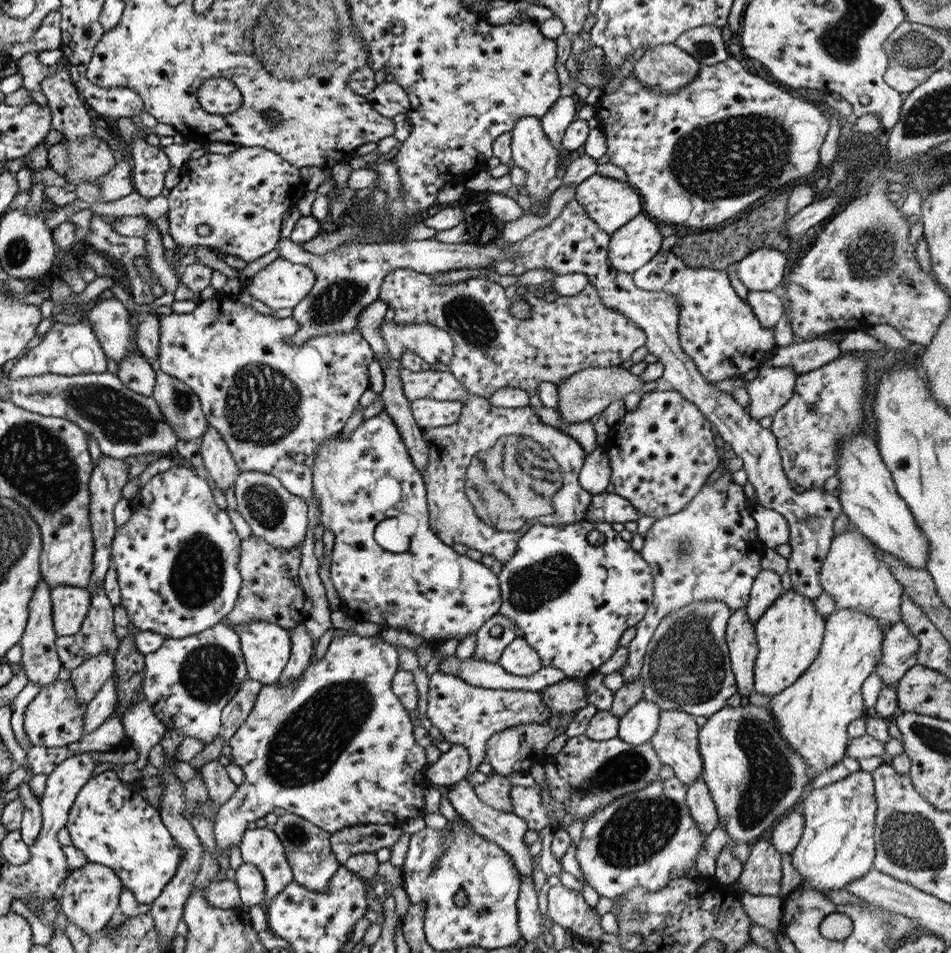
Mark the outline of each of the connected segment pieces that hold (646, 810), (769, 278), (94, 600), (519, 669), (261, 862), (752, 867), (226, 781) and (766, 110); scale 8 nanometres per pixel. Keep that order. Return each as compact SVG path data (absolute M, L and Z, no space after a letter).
M676 776L669 779L658 778L638 792L620 796L588 817L575 857L585 880L600 896L614 899L630 892L635 886L656 892L673 878L684 876L687 870L695 866L707 836L702 835L700 828L696 826L697 822L691 817L686 795L687 786Z
M758 247L737 263L737 278L749 291L777 291L788 262L781 250Z
M96 588L91 592L91 604L88 610L88 615L80 628L80 631L72 636L57 636L55 640L55 647L62 661L62 668L72 670L80 666L85 660L93 656L101 655L102 653L110 653L114 655L119 647L120 640L115 632L115 624L113 622L113 606L104 588Z
M518 636L507 644L499 663L512 676L532 676L543 667L538 653L523 636Z
M266 827L246 830L239 848L243 862L253 864L262 873L265 882L264 906L268 906L293 881L284 845L274 830Z
M758 838L750 847L749 858L737 881L750 894L780 896L781 852L773 846L771 838Z
M212 760L199 768L199 774L206 785L209 800L216 806L228 802L236 792L237 785L228 777L225 762Z
M729 56L725 61L716 65L700 66L700 73L696 75L696 79L686 87L678 88L677 93L652 91L652 88L640 85L640 81L631 72L618 90L611 94L605 94L605 96L606 110L612 114L612 116L608 116L608 122L612 118L614 120L620 118L620 130L606 130L608 148L606 156L608 156L608 160L625 170L628 176L627 182L640 193L642 205L644 205L643 212L648 218L655 222L666 223L676 229L688 226L688 228L700 228L704 232L718 228L722 225L722 222L735 220L736 216L744 214L749 206L758 202L760 198L768 196L770 192L780 190L784 184L792 184L792 182L796 182L800 178L811 177L820 168L819 152L830 128L828 126L829 119L824 117L820 109L808 102L804 102L804 100L800 100L800 98L794 98L788 92L782 91L780 87L766 82L764 78L746 72L744 66L734 56Z

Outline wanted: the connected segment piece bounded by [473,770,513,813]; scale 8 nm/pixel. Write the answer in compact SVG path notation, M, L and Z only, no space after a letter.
M494 770L487 775L489 776L488 781L483 784L478 783L473 787L477 797L492 808L513 813L509 799L509 792L512 786L508 778Z

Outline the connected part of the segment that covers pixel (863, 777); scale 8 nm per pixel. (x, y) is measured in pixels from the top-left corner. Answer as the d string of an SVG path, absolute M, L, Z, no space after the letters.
M860 770L806 794L802 808L804 831L800 842L791 852L792 864L803 878L802 885L828 896L830 890L845 889L848 883L874 868L877 811L874 781L871 772Z

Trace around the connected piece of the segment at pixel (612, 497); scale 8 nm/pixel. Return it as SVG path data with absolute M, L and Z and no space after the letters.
M616 493L593 494L586 521L593 523L605 522L614 524L614 522L637 521L640 517L637 508L632 506L628 499L622 498Z

